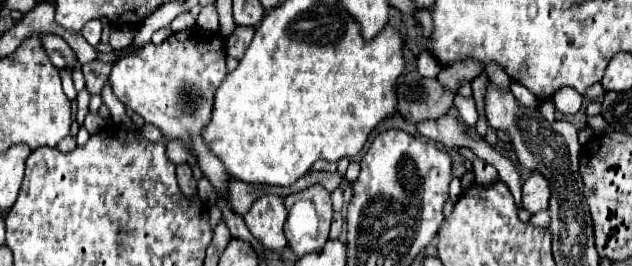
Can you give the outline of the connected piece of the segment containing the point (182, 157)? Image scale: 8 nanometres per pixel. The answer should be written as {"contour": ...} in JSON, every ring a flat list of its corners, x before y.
{"contour":[[167,141,167,157,169,157,173,163,187,163,188,161,196,180,199,180,203,176,196,159,189,150,187,152,183,149,183,145,179,145,179,141]]}

